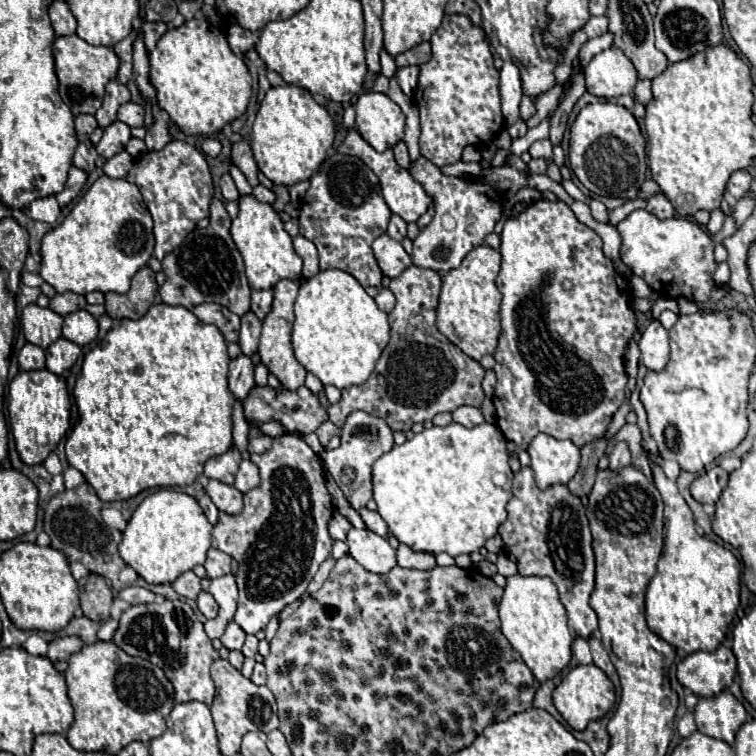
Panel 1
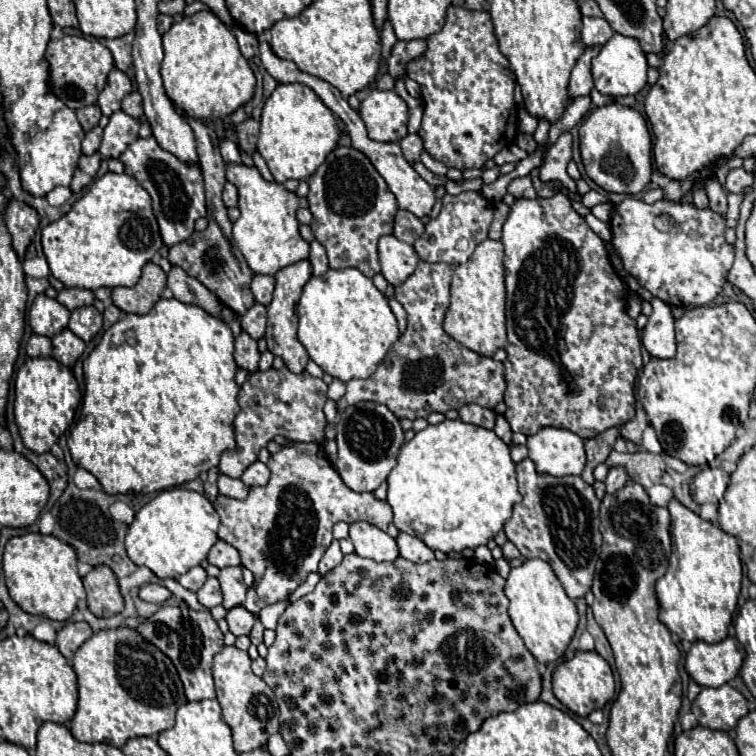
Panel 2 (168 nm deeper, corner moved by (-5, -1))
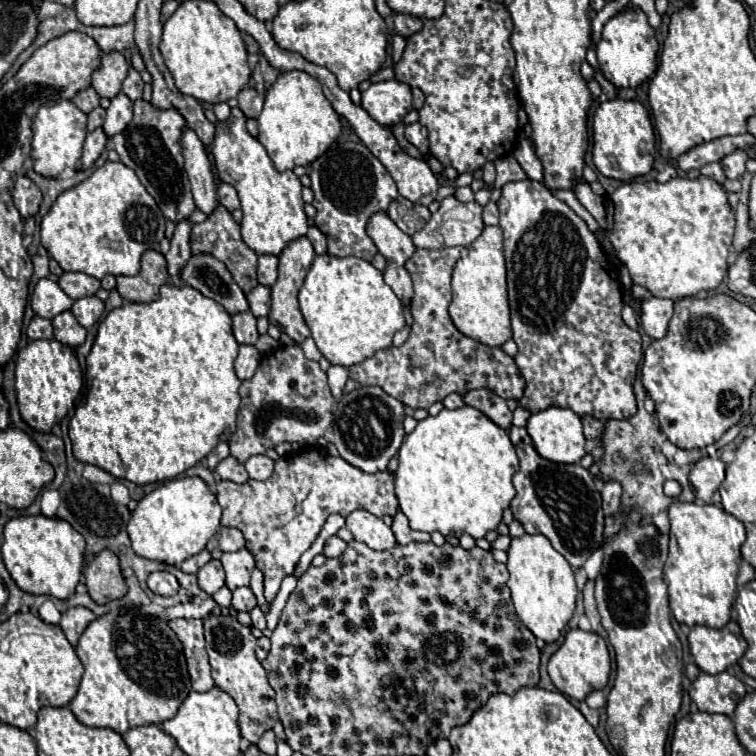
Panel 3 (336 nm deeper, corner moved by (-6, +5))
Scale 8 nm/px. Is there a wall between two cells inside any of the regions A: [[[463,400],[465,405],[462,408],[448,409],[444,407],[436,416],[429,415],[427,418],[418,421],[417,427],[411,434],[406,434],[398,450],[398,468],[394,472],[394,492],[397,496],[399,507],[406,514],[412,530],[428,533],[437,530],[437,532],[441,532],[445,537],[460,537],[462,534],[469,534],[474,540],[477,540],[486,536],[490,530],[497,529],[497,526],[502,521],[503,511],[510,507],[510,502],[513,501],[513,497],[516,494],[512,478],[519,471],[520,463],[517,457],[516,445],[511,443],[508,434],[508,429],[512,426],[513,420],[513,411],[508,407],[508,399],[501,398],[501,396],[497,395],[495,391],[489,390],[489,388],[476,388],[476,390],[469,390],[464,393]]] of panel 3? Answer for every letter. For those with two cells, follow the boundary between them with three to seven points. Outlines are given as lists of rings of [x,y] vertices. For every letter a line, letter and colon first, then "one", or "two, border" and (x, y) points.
A: two, border (465, 405), (476, 407), (507, 431)

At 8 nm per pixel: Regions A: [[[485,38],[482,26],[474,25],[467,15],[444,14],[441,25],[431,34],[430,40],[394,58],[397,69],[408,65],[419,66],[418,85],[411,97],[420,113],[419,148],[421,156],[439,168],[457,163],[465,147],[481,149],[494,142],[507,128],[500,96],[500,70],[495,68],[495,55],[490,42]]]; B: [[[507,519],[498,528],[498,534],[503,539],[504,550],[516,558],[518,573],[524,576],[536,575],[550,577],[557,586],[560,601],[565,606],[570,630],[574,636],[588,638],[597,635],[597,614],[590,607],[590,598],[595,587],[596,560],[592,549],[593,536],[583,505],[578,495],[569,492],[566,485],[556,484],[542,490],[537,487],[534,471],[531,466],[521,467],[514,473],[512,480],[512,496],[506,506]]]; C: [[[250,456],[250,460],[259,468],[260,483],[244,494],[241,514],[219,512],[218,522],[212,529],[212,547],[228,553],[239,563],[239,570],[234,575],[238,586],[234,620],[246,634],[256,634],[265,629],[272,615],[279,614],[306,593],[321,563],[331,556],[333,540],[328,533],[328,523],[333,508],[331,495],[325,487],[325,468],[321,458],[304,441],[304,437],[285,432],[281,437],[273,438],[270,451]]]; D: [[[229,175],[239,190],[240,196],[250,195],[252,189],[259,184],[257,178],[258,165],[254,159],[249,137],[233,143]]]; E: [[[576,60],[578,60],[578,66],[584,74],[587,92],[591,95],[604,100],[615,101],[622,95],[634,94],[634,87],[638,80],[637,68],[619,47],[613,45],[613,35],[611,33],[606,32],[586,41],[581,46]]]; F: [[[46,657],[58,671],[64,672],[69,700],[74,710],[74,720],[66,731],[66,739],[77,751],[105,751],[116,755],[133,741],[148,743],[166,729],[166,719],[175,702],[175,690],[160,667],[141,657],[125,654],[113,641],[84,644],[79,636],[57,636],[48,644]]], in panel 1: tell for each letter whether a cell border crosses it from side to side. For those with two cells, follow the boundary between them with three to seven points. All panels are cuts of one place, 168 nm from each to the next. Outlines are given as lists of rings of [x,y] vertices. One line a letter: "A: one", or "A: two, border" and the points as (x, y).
A: two, border (428, 41), (431, 49), (430, 57), (425, 62), (417, 65)
B: one
C: one
D: two, border (231, 163), (244, 175), (253, 187)
E: two, border (612, 45), (601, 50), (583, 70)
F: two, border (83, 643), (68, 659), (64, 672)

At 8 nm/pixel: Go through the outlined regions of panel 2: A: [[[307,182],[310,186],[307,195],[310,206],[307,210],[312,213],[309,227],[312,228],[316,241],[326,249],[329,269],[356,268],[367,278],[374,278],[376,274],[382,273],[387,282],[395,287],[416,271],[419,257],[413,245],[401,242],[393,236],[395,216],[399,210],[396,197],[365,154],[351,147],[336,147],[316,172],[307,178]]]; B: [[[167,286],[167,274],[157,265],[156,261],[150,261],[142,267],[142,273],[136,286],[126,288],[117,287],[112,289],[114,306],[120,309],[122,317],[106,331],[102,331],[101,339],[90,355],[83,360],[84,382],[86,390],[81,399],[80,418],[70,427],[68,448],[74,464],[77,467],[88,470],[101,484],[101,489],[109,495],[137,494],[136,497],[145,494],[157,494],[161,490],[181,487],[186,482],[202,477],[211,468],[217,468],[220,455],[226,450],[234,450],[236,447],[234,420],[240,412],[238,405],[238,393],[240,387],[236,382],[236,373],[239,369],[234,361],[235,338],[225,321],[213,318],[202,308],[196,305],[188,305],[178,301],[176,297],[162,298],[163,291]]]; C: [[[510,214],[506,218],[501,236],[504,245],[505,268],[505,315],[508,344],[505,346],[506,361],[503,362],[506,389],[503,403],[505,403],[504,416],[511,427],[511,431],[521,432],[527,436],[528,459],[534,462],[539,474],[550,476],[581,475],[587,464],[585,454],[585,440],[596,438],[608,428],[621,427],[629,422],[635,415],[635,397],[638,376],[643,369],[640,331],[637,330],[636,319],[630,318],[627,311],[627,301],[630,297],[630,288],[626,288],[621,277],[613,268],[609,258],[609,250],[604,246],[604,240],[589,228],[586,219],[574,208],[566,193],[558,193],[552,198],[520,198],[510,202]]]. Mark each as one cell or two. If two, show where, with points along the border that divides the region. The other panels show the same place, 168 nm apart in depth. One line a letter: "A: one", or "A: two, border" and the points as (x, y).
A: two, border (392, 234), (383, 235), (377, 241), (378, 263), (381, 272)
B: two, border (161, 296), (143, 314), (126, 312), (122, 314)
C: two, border (527, 437), (536, 433), (542, 427), (551, 426), (568, 429), (585, 439)

